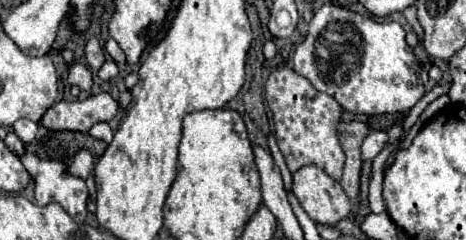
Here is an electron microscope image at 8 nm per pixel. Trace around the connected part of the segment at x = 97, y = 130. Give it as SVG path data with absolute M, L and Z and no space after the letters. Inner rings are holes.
M95 123L91 129L89 129L89 135L93 135L95 139L103 139L105 143L111 143L113 139L113 131L107 123Z

